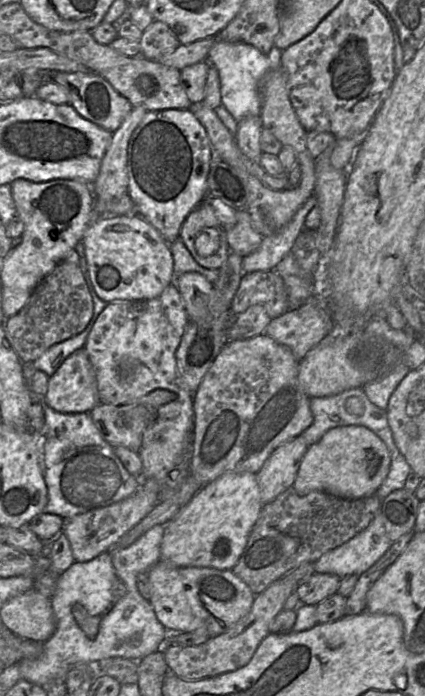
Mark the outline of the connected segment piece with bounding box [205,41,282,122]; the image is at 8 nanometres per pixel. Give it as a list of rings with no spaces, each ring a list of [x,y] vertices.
[[[217,41],[210,49],[205,61],[215,67],[220,79],[221,105],[236,122],[251,116],[259,116],[261,111],[260,84],[264,76],[281,67],[282,50],[275,45],[269,53],[263,53],[252,45],[240,42]]]

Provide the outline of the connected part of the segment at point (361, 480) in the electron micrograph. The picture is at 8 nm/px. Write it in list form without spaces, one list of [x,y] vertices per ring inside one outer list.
[[[362,425],[338,426],[308,447],[293,487],[302,495],[321,491],[344,499],[364,498],[376,494],[390,463],[387,446],[372,430]]]

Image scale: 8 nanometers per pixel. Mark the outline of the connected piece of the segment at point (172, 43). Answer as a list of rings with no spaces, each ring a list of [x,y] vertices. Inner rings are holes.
[[[157,20],[143,31],[139,42],[141,55],[149,60],[158,60],[173,52],[180,44],[170,27]]]

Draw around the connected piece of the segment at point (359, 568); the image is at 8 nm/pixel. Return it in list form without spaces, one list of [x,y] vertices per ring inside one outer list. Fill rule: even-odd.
[[[379,510],[367,528],[325,552],[314,563],[314,572],[336,574],[341,578],[350,574],[360,575],[375,564],[391,544]]]

